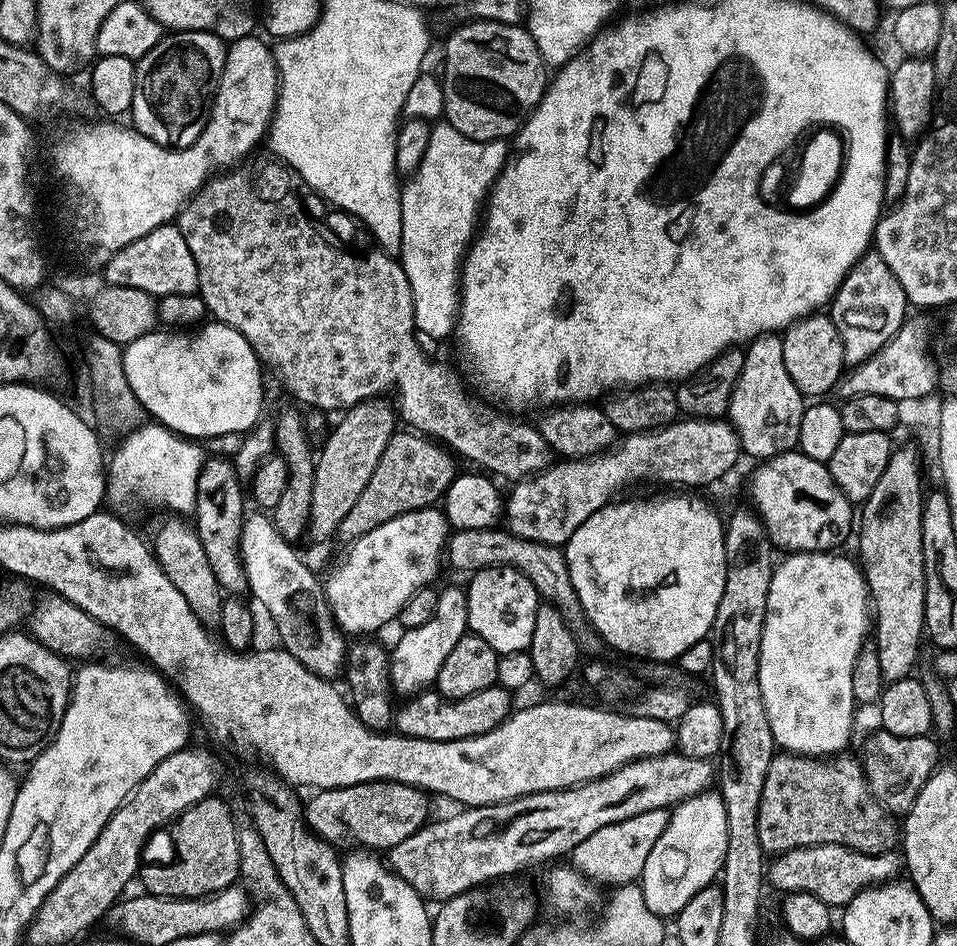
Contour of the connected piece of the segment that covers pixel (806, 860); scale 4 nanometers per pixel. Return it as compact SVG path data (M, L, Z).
M811 844L808 848L792 848L788 852L779 853L776 860L767 865L766 880L769 885L781 888L781 893L809 892L829 906L843 906L849 904L856 897L856 893L863 892L881 882L888 882L893 879L896 871L901 871L902 864L899 859L895 860L892 852L883 852L875 856L874 854L862 854L853 848L838 846L837 844Z

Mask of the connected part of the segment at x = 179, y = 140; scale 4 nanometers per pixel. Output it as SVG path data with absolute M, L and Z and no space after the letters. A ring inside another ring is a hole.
M177 32L161 35L160 41L156 43L154 48L146 53L141 60L135 61L136 65L136 81L134 82L134 102L130 113L131 123L134 125L135 131L141 132L146 138L150 138L154 142L158 142L164 148L188 148L199 138L202 130L208 121L208 109L212 107L212 101L216 99L216 91L218 90L218 82L222 78L222 70L224 69L224 53L226 51L225 41L219 36L210 34L209 32Z

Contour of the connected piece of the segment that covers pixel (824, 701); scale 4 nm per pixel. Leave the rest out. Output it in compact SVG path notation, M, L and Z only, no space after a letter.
M831 551L826 552L794 552L785 555L784 561L777 563L772 570L772 577L770 578L770 594L766 594L766 618L764 619L764 625L762 626L762 646L760 647L760 653L758 654L758 686L762 690L762 702L766 706L766 718L770 722L770 730L774 734L776 739L777 749L783 750L788 754L795 754L797 756L811 756L813 758L832 758L837 754L843 753L844 748L848 744L848 739L852 736L852 711L858 708L856 699L854 698L854 686L852 685L852 679L854 678L854 664L858 658L858 654L864 647L866 647L867 638L870 636L870 597L868 594L868 584L864 580L864 573L855 563L852 564L844 556L836 556L840 554L833 554Z

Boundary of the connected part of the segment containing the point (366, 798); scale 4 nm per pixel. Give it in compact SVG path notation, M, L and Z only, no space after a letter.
M375 780L358 786L325 788L309 796L312 797L303 805L304 822L317 836L333 846L352 844L348 846L359 846L364 850L387 850L398 846L402 838L410 838L410 834L414 834L430 820L430 815L428 816L429 797L421 789L402 782Z

